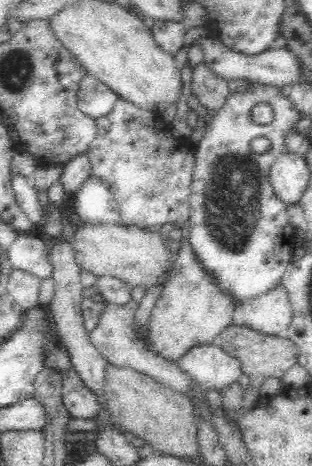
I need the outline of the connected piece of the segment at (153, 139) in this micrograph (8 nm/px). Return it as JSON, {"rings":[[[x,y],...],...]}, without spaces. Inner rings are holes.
{"rings":[[[119,97],[112,109],[97,118],[97,136],[86,153],[89,176],[74,193],[74,210],[86,222],[116,222],[140,228],[155,224],[174,224],[182,228],[189,224],[189,196],[196,168],[196,146],[187,138],[172,135],[171,121],[162,118],[156,108],[138,107],[138,104]]]}

